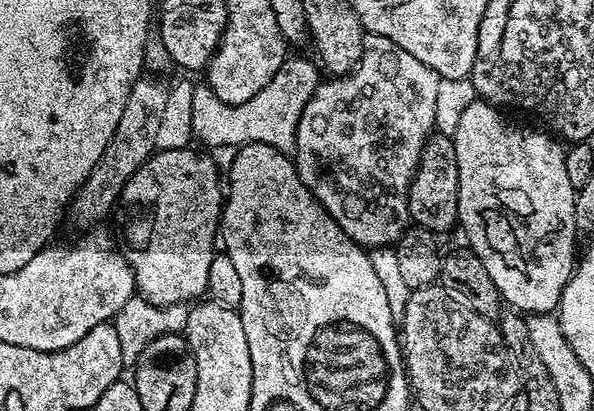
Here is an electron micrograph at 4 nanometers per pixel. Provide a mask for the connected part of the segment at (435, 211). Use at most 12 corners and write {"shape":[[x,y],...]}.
{"shape":[[449,134],[424,144],[410,185],[413,225],[458,226],[460,168]]}

